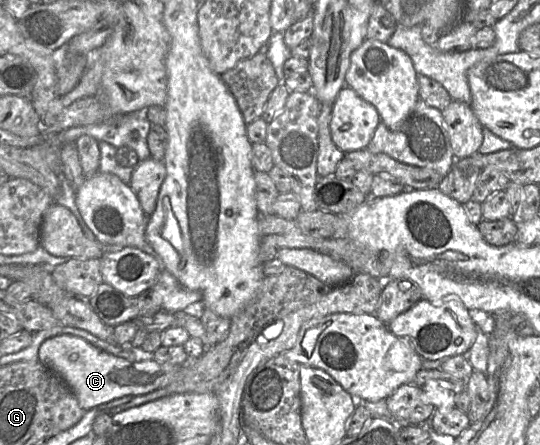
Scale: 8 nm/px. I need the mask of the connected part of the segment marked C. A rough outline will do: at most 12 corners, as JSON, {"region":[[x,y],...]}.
{"region":[[73,335],[45,340],[38,361],[85,411],[145,395],[183,367],[128,361]]}

